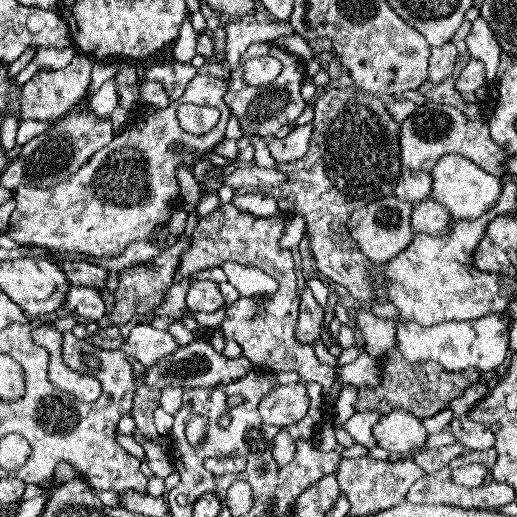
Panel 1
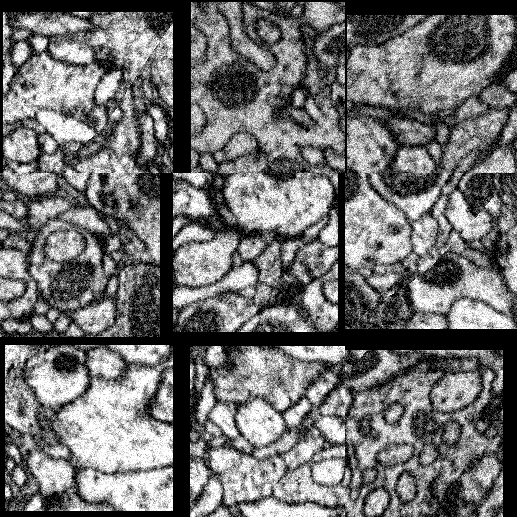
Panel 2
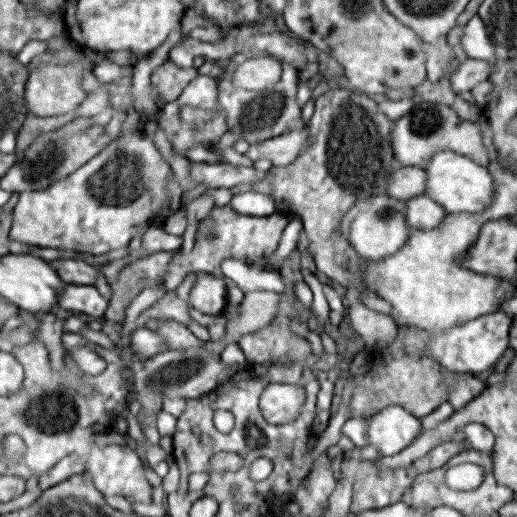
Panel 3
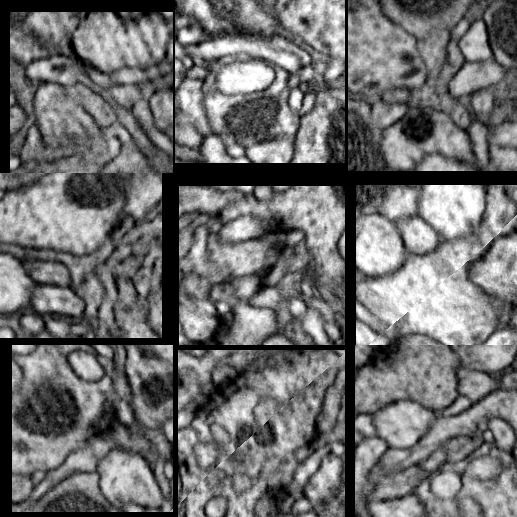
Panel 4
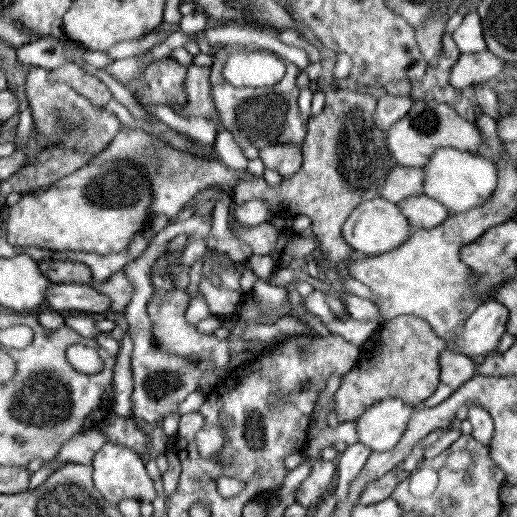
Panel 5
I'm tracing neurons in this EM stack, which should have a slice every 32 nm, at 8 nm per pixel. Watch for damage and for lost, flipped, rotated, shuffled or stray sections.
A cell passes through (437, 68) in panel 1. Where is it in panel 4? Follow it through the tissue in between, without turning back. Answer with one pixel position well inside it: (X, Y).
(434, 50)

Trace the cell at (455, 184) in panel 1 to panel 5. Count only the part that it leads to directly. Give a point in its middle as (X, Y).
(459, 180)

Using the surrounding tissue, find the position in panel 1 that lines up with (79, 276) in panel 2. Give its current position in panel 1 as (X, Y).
(273, 103)

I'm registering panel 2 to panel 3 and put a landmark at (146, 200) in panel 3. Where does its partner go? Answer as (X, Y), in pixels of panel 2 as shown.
(488, 56)

